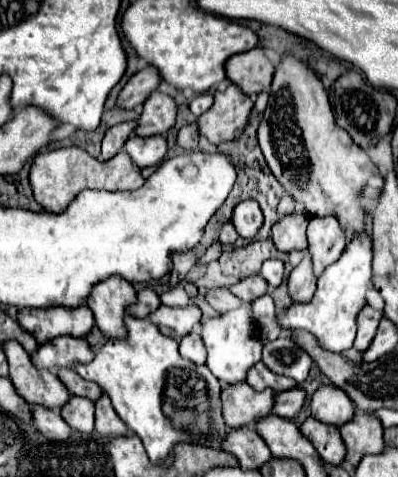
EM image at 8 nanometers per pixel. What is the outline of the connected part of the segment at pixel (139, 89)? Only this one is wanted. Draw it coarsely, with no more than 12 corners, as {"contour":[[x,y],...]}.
{"contour":[[153,66],[139,70],[121,90],[117,104],[131,110],[161,84]]}

